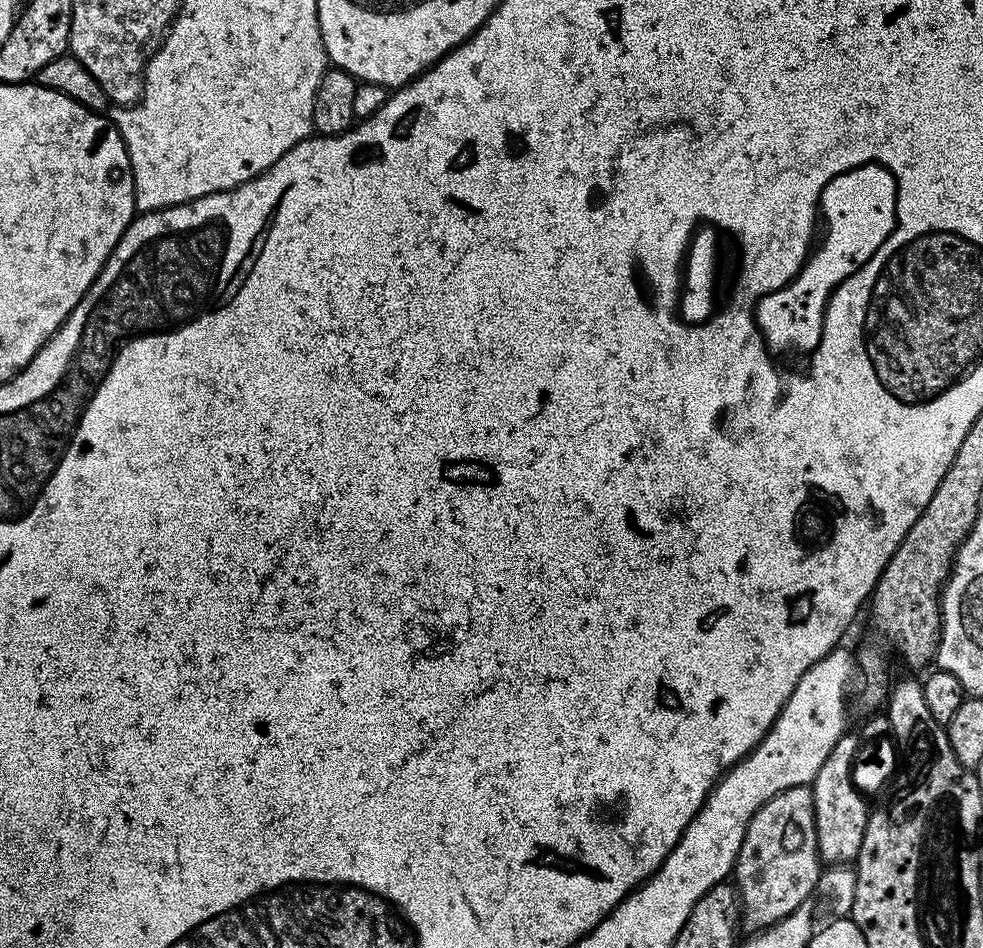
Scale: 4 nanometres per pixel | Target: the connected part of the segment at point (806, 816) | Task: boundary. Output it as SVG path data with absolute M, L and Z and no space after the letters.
M794 786L782 790L770 802L766 802L754 814L748 823L746 834L742 838L740 853L736 856L734 869L734 887L740 897L742 924L748 930L759 930L776 924L786 914L798 910L815 893L816 883L820 880L822 861L816 849L816 822L814 816L814 798L808 786Z

